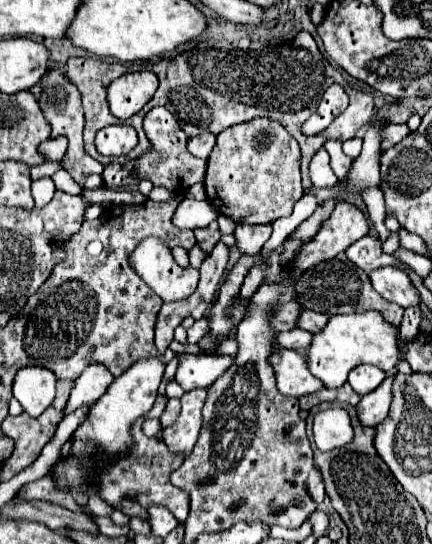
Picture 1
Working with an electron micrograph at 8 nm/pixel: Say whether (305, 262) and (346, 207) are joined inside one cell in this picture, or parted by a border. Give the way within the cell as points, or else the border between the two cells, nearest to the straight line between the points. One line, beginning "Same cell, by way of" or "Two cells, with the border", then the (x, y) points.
Same cell, by way of (335, 248)

